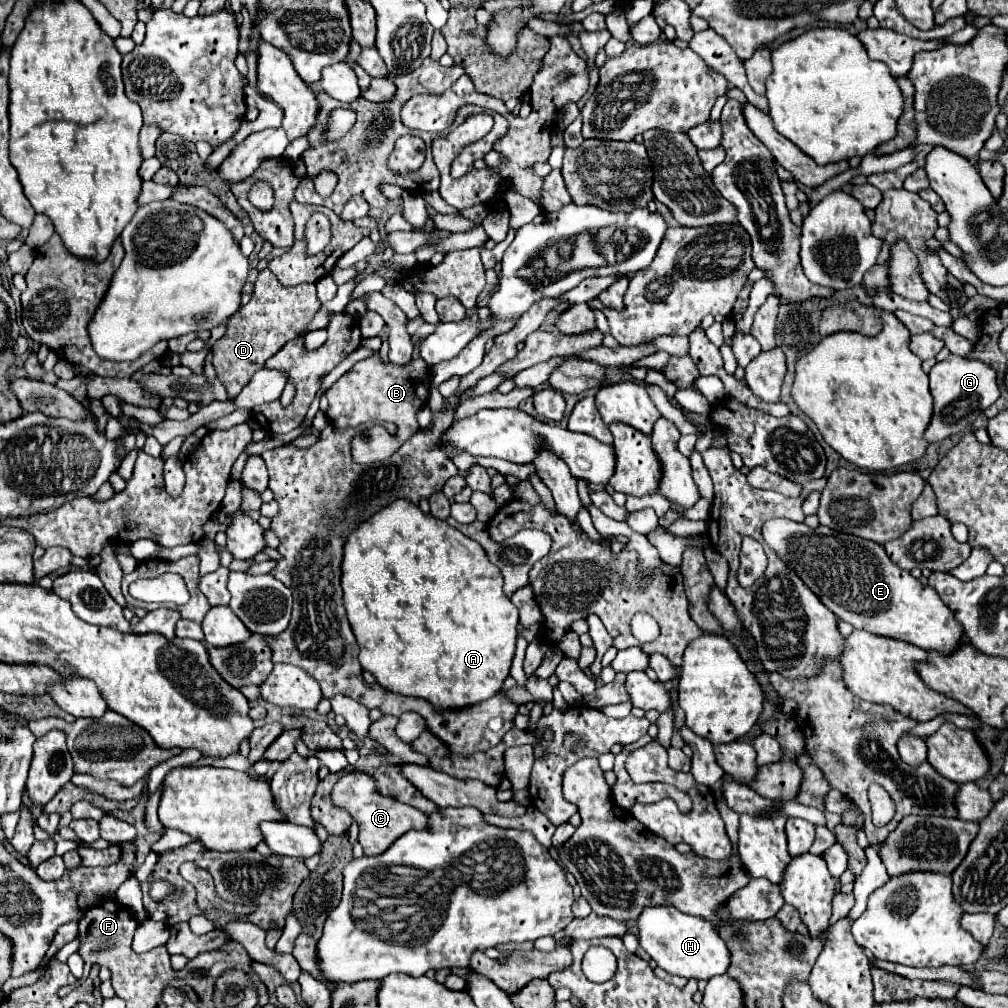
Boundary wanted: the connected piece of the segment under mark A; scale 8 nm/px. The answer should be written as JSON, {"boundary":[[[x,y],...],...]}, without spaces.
{"boundary":[[[392,502],[382,512],[374,514],[366,522],[360,522],[346,540],[344,558],[342,558],[342,590],[344,590],[344,608],[348,614],[348,622],[356,636],[360,648],[360,664],[364,670],[376,676],[376,682],[390,692],[404,694],[404,696],[418,696],[432,702],[436,708],[462,708],[470,704],[484,702],[492,698],[500,688],[504,678],[510,674],[514,648],[516,648],[516,634],[518,634],[518,608],[510,602],[510,598],[502,592],[502,574],[498,566],[490,564],[486,552],[478,542],[464,536],[456,528],[448,526],[446,522],[434,518],[432,514],[424,514],[414,502]]]}

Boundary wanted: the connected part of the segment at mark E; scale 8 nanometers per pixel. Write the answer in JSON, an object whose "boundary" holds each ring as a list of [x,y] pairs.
{"boundary":[[[788,518],[768,520],[762,528],[762,536],[782,562],[794,568],[824,606],[854,628],[898,638],[918,648],[938,650],[942,654],[954,650],[958,640],[964,636],[962,626],[954,620],[952,612],[944,606],[934,588],[924,586],[908,570],[898,568],[876,542],[836,532],[822,524],[818,528],[810,528],[804,522]]]}

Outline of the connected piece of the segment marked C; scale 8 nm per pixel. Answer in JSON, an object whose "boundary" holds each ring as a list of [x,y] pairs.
{"boundary":[[[358,770],[344,772],[342,778],[334,784],[332,802],[334,802],[334,806],[346,810],[358,822],[358,828],[362,834],[360,844],[362,844],[366,856],[378,856],[378,854],[386,852],[410,828],[420,830],[428,822],[428,816],[422,810],[418,810],[414,806],[406,806],[404,802],[398,802],[390,796],[378,794],[374,776],[370,776],[368,772],[358,772]]]}

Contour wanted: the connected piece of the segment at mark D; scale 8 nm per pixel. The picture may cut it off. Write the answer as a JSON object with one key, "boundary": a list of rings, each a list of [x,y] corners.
{"boundary":[[[268,268],[258,274],[250,302],[242,306],[238,314],[234,314],[234,318],[230,318],[226,334],[212,346],[212,364],[218,378],[226,386],[230,400],[240,394],[240,390],[250,382],[254,372],[258,372],[270,356],[274,356],[288,340],[294,340],[308,330],[320,306],[322,302],[316,296],[314,284],[298,284],[294,288],[286,288],[280,286],[278,278]]]}

